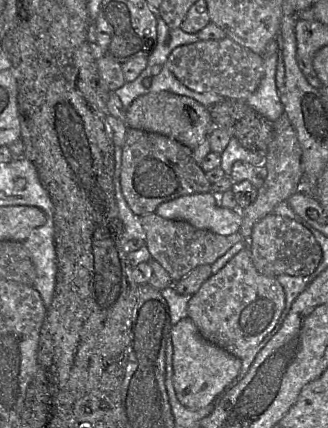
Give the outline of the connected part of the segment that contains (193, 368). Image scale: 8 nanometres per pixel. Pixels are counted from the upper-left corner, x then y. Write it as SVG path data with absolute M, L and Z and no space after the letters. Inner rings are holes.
M188 317L172 325L170 338L173 344L173 386L178 401L191 410L208 406L237 377L241 359L207 341Z

